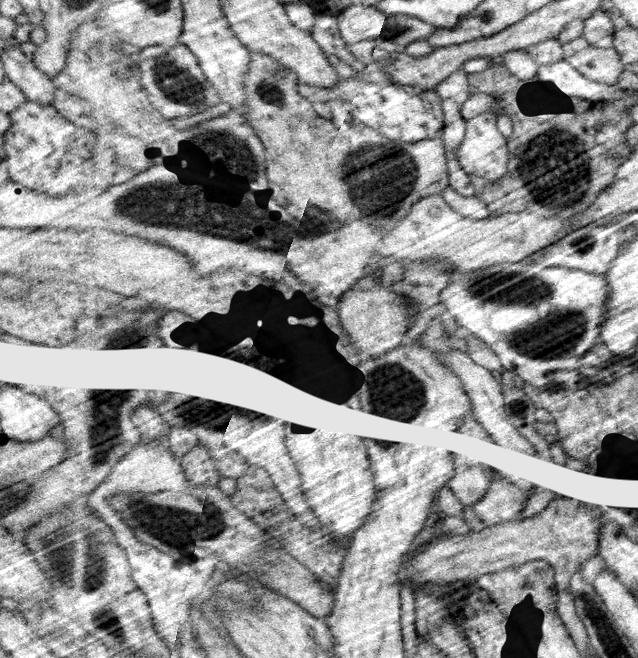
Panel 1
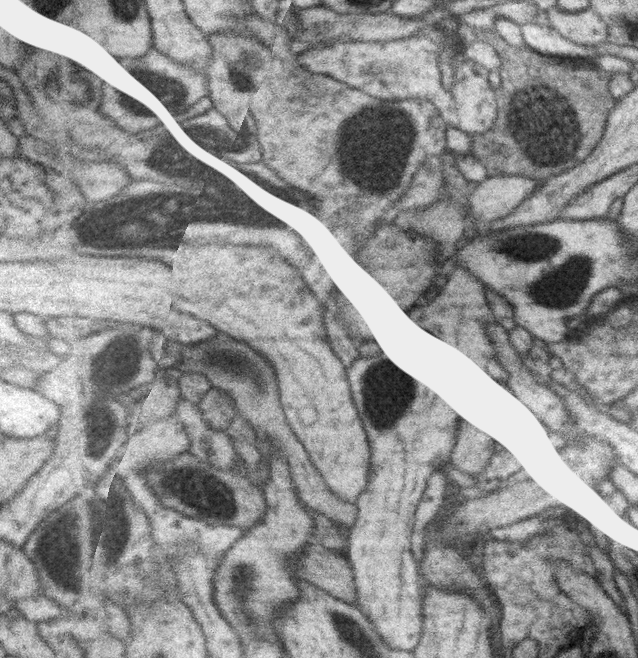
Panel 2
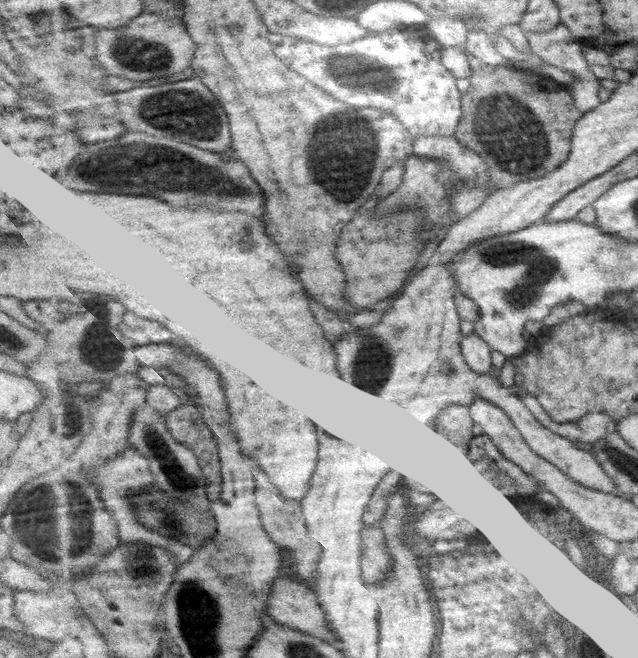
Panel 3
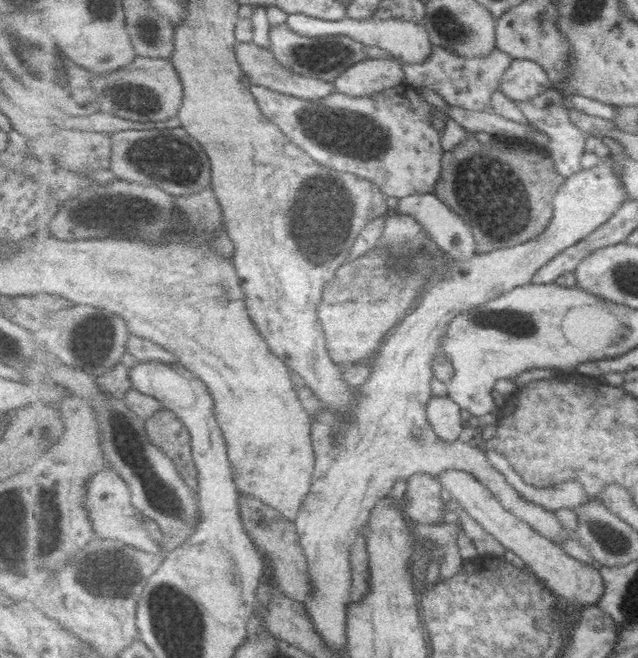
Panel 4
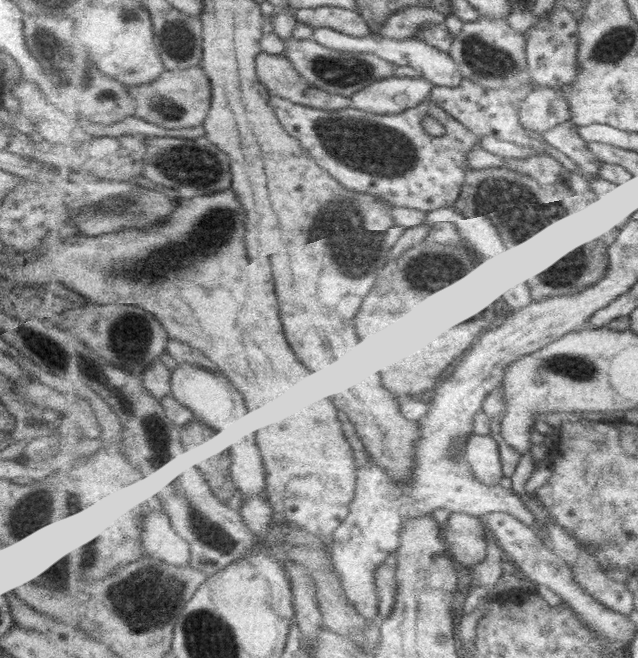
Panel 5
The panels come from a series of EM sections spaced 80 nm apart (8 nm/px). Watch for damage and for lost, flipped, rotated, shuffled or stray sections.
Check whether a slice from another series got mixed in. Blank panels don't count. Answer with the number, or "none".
none

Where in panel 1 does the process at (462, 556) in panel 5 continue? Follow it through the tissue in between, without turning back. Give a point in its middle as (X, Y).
(473, 477)

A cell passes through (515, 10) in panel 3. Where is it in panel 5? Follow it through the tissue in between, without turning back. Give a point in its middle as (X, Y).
(485, 112)

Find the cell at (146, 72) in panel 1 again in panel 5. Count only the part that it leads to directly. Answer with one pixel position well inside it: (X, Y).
(177, 100)

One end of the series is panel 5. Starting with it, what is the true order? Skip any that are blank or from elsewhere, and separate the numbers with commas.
5, 4, 3, 2, 1

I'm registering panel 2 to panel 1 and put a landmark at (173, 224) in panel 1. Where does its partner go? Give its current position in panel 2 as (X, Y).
(146, 241)

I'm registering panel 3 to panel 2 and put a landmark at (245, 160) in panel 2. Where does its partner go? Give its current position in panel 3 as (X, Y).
(216, 149)

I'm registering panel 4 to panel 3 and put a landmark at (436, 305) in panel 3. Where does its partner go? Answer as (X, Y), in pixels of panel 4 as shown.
(407, 367)

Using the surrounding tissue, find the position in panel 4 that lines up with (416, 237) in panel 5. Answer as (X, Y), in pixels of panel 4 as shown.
(381, 228)

